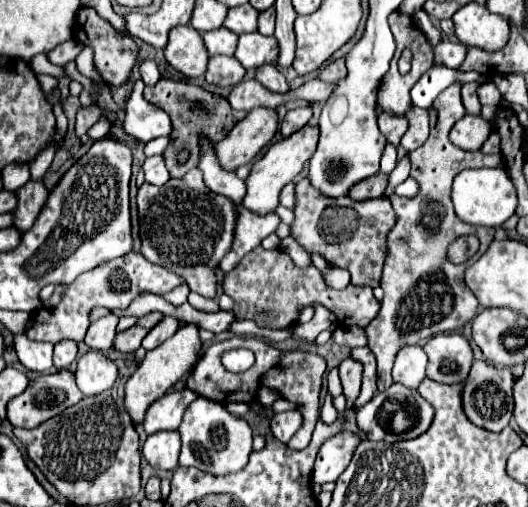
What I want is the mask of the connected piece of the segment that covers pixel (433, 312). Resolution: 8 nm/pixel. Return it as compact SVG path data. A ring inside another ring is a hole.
M454 82L438 94L438 100L430 108L430 136L418 150L410 152L410 176L420 184L418 196L412 200L400 198L396 194L388 196L396 212L396 224L392 232L388 232L384 274L380 280L380 288L384 290L382 310L364 328L368 348L374 352L378 362L378 392L384 392L384 388L392 386L390 370L400 348L418 344L420 340L432 338L440 332L458 330L478 312L478 300L464 284L464 270L472 264L472 258L464 264L452 264L446 260L446 250L456 238L474 234L480 240L480 250L474 256L480 258L494 240L494 228L462 222L454 212L450 188L452 180L462 170L504 168L504 158L500 154L482 154L480 150L464 152L450 142L450 128L466 114L460 98L460 88L462 84Z

